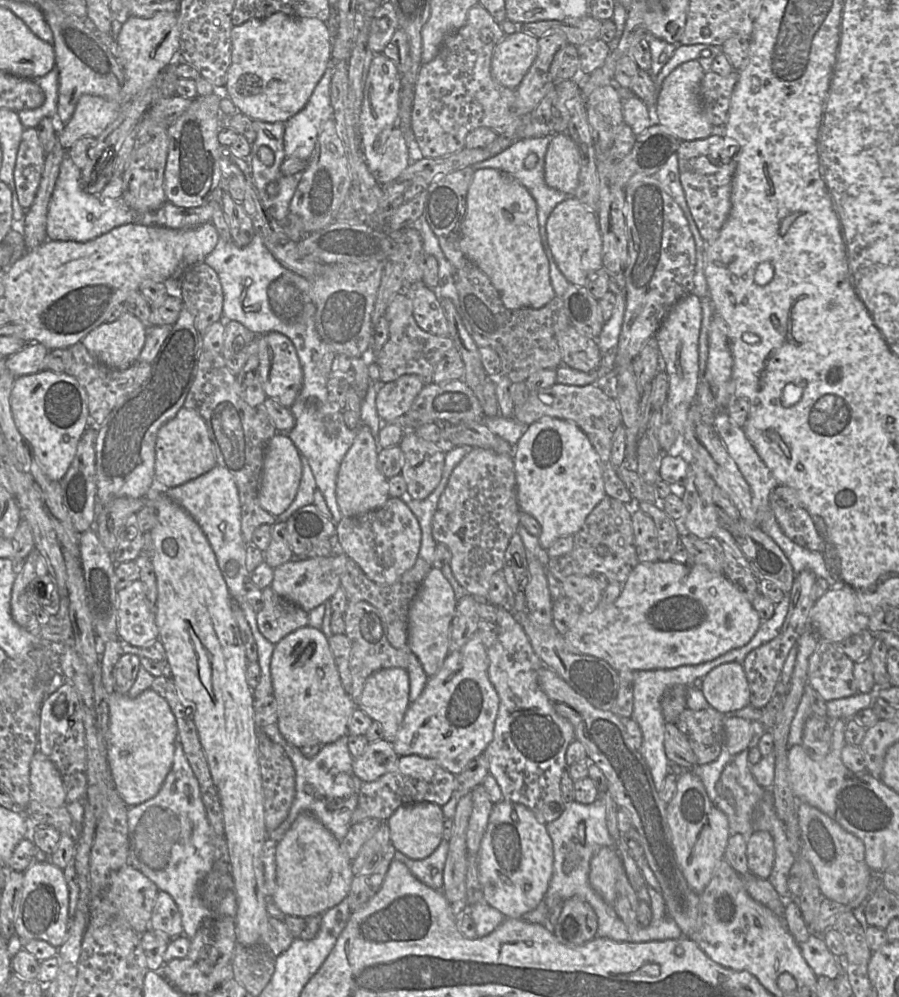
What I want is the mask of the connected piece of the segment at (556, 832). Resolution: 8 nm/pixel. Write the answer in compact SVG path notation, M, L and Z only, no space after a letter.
M602 799L595 800L592 804L581 804L576 801L568 802L561 816L545 824L547 832L553 843L553 873L546 894L539 905L526 913L522 919L530 923L547 923L548 911L558 903L573 896L578 896L587 901L598 918L597 936L605 937L619 942L649 942L678 939L684 937L679 926L667 914L664 899L660 893L661 888L654 873L649 867L643 851L637 845L628 848L629 855L635 860L639 875L635 883L639 889L646 886L650 896L652 919L648 926L640 926L636 930L628 930L623 921L615 912L612 904L606 903L591 887L589 883L589 865L593 855L601 847L614 847L615 842L611 837L606 823L606 806Z

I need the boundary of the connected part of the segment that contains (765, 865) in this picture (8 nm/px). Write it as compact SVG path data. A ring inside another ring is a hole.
M755 831L748 836L746 855L749 872L768 880L775 860L774 840L771 834Z

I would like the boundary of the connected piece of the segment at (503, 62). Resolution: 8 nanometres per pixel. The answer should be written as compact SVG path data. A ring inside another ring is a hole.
M527 32L506 35L493 51L494 80L506 88L516 89L533 64L538 48L538 38Z

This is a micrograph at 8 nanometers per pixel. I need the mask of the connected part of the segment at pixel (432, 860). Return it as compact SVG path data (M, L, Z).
M443 840L427 858L413 860L395 850L397 860L404 863L412 874L426 886L443 893L443 870L448 853L448 841Z

